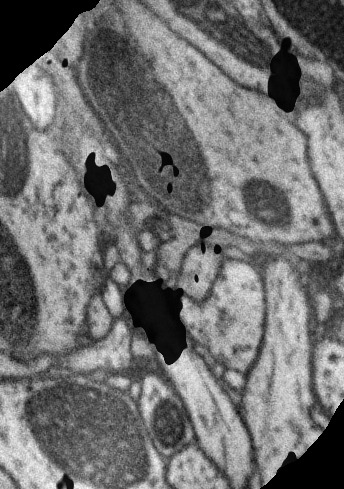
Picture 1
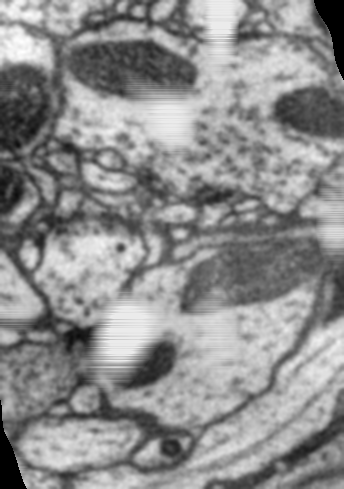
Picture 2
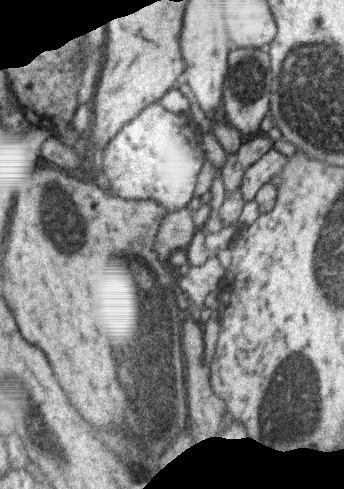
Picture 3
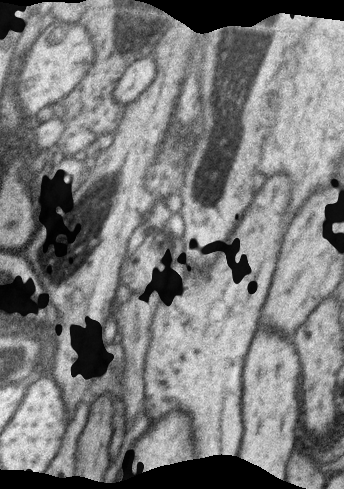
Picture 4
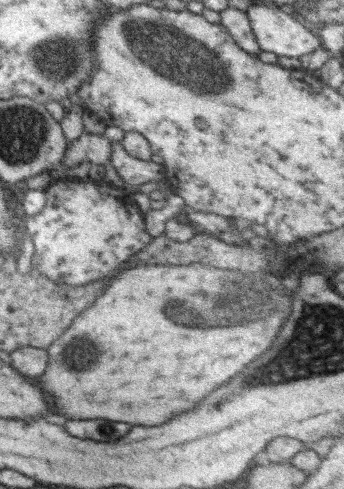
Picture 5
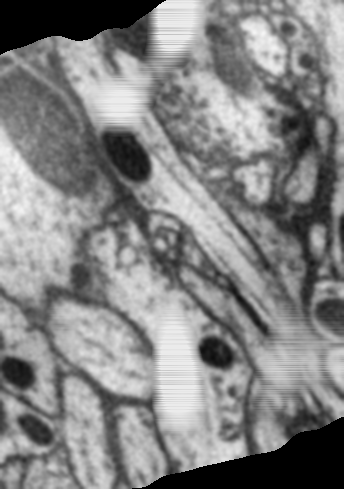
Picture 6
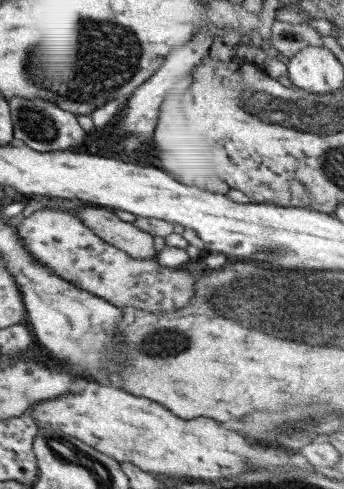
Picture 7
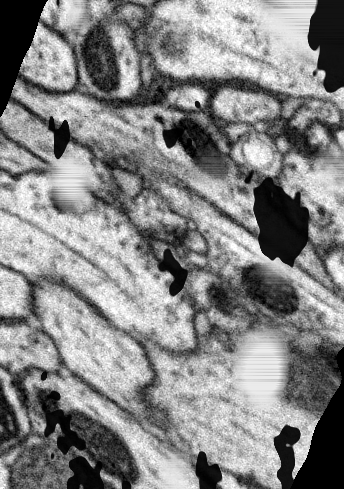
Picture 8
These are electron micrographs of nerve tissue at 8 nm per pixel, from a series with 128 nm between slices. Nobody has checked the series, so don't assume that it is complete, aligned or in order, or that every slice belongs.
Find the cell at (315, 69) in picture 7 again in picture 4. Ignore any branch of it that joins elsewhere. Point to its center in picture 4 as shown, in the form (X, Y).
(53, 67)

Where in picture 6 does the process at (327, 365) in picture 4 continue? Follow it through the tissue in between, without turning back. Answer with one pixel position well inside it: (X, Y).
(83, 426)

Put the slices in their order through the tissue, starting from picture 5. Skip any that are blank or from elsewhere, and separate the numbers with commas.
5, 2, 3, 1, 7, 6, 8, 4

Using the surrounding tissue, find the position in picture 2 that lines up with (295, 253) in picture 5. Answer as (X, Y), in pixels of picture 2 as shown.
(290, 210)

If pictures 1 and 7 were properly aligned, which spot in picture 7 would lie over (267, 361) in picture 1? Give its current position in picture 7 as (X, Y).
(22, 244)

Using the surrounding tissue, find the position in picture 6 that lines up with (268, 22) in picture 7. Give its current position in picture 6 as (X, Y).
(338, 68)

